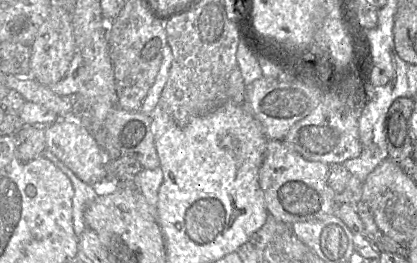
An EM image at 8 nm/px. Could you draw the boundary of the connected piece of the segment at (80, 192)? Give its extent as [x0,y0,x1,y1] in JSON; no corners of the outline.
[43,149,98,237]

